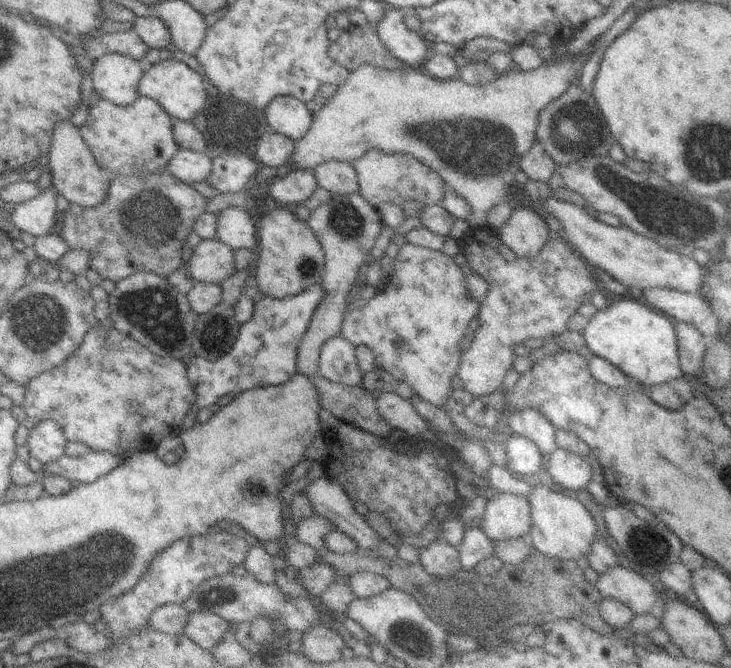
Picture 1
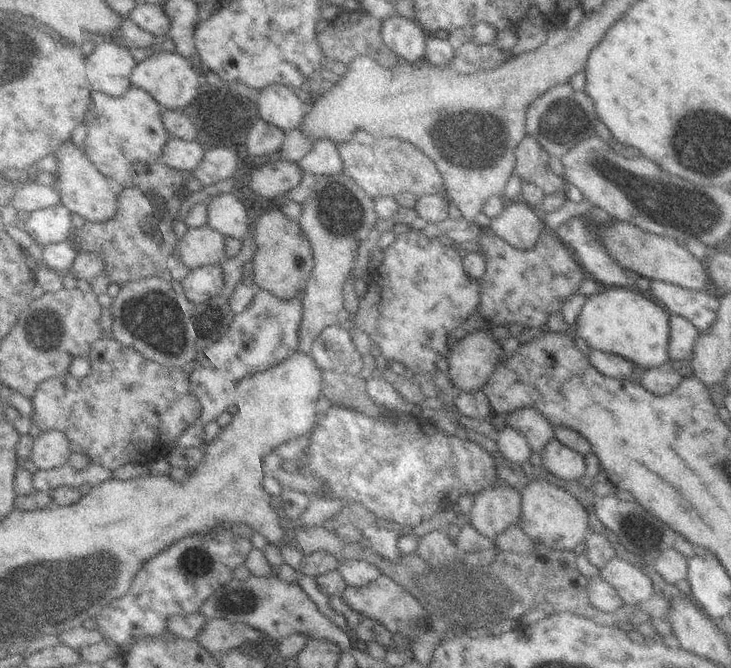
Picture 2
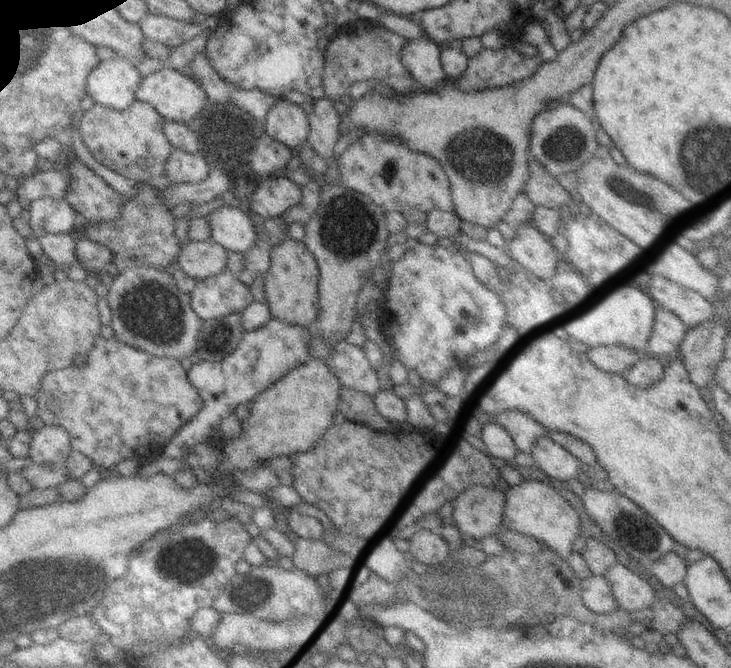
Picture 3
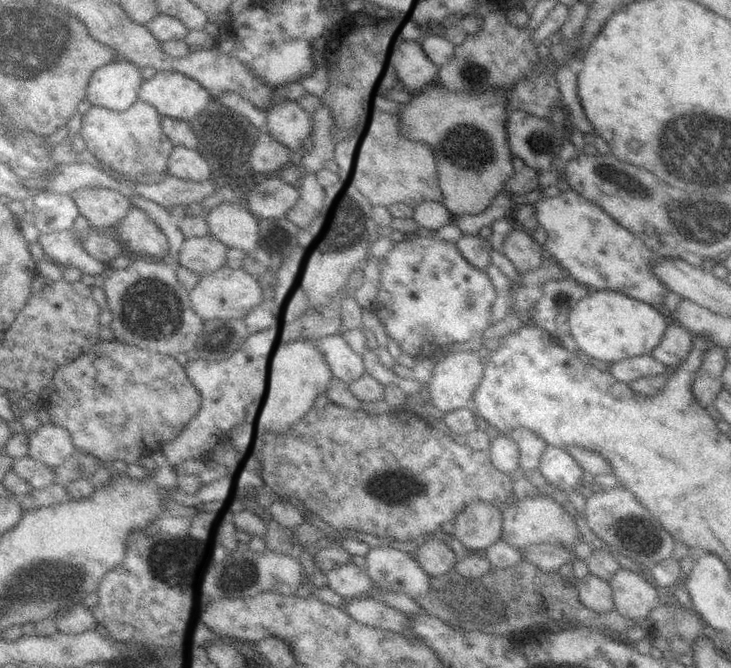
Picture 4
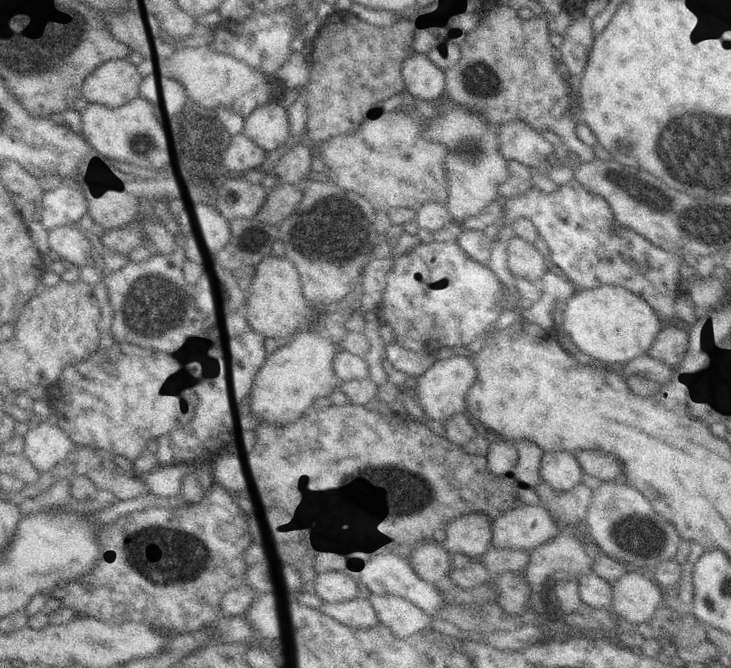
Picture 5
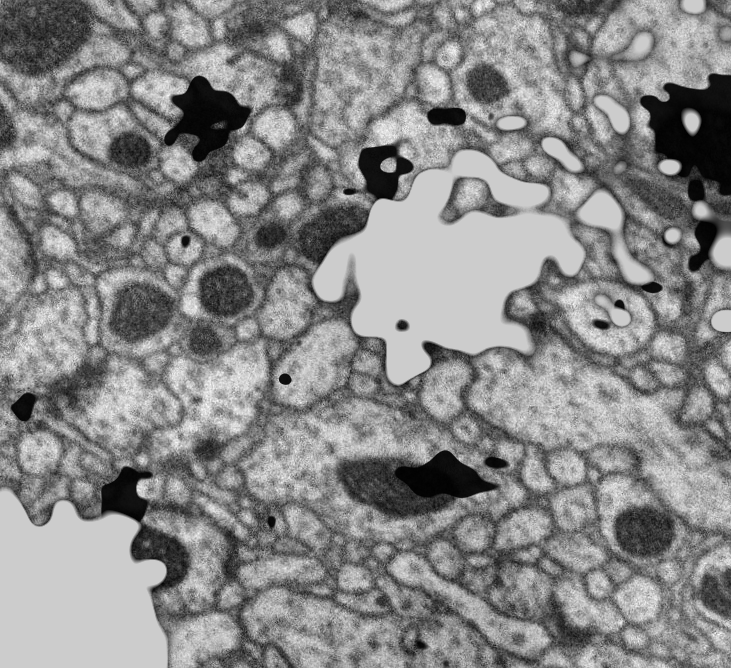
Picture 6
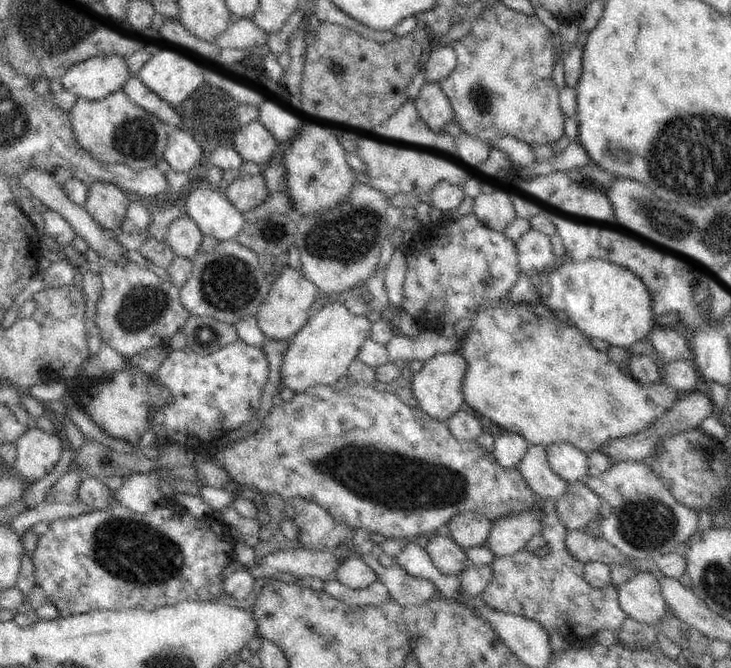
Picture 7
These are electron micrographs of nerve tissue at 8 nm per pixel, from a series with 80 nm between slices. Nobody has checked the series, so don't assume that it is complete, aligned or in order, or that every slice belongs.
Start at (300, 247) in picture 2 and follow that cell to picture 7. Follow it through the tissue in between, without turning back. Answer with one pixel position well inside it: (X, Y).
(288, 307)

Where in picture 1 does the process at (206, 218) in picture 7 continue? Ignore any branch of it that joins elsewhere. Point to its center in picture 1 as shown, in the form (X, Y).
(235, 228)

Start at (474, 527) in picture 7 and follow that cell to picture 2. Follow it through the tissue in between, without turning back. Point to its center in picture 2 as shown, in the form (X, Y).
(497, 510)

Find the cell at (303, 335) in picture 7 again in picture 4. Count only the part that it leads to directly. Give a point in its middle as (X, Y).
(284, 389)

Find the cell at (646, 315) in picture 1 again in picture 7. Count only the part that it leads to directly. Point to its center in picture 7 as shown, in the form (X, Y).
(602, 301)

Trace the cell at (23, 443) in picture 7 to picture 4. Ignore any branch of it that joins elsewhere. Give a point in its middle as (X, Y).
(51, 445)

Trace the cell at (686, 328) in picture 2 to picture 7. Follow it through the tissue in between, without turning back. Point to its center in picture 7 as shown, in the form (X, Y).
(670, 346)

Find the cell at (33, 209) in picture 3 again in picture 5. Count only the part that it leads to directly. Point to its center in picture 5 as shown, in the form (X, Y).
(66, 207)

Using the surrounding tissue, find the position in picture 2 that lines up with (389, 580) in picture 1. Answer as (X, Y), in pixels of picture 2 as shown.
(384, 570)

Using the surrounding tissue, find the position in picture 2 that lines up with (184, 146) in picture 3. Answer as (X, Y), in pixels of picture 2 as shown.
(175, 132)

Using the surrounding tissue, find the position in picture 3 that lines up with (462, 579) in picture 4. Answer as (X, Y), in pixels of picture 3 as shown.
(457, 570)

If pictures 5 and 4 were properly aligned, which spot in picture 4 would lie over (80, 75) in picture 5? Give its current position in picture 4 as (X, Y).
(78, 80)

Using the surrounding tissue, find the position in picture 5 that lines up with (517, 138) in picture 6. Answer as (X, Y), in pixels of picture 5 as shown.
(513, 139)

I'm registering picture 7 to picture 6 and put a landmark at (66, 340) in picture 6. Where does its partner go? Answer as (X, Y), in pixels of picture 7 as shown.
(70, 332)

